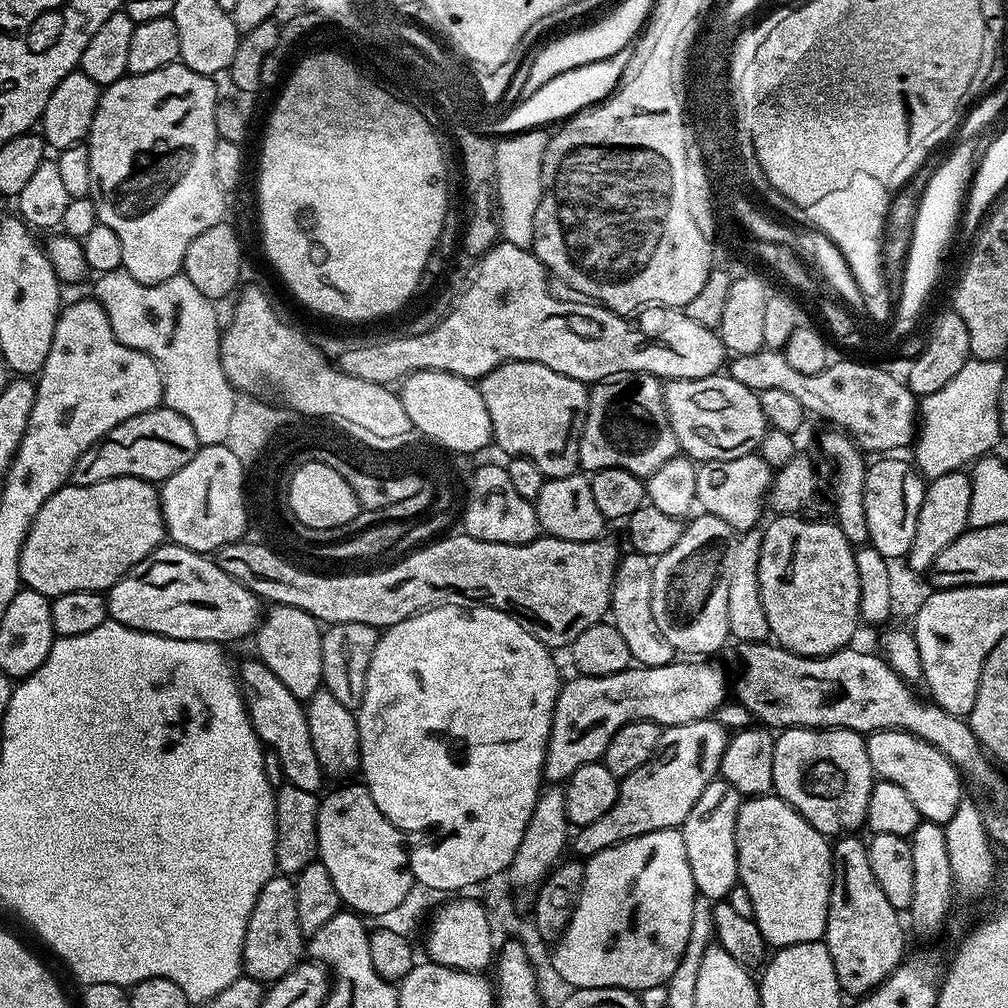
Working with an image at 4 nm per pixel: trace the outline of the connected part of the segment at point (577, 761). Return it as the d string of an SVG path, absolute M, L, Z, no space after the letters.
M673 662L666 666L650 666L641 668L629 666L618 674L609 676L577 675L563 685L560 697L556 700L555 712L552 715L551 736L548 739L547 757L544 759L543 777L552 784L558 784L568 779L574 770L586 764L601 761L606 746L610 746L610 738L622 726L631 720L649 720L664 728L682 726L683 723L698 722L715 717L716 711L722 707L730 696L730 680L724 677L724 672L712 662Z

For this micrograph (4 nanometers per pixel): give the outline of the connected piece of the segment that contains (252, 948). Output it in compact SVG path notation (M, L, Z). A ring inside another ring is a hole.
M274 874L266 886L262 886L258 902L248 919L244 939L244 972L254 980L275 982L301 963L305 952L306 937L298 926L296 885L285 875Z

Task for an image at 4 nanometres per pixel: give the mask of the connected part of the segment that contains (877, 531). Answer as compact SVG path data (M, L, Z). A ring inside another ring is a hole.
M876 458L867 465L864 484L866 524L869 526L867 543L890 562L903 561L914 542L914 530L918 526L918 510L922 510L922 498L926 481L911 463L896 458Z

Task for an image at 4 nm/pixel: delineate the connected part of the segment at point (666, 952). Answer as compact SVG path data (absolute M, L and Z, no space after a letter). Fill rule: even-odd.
M680 828L656 829L650 833L642 833L640 837L632 837L620 844L610 845L596 856L591 857L584 864L584 885L580 896L576 899L576 909L572 911L572 917L567 930L559 937L560 945L552 956L552 964L556 972L577 988L623 988L625 990L637 990L636 988L656 988L667 985L668 979L678 970L678 962L682 962L682 954L686 950L686 938L690 938L690 918L694 918L694 898L697 895L694 886L694 874L690 874L690 862L686 858L686 842L682 838Z

